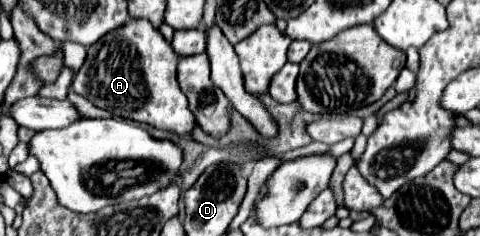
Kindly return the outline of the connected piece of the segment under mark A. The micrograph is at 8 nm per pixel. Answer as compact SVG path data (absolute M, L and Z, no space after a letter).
M129 18L121 28L87 48L87 58L73 80L73 90L95 106L121 118L147 122L187 136L195 118L187 108L187 96L177 82L177 60L179 56L171 44L149 20Z

